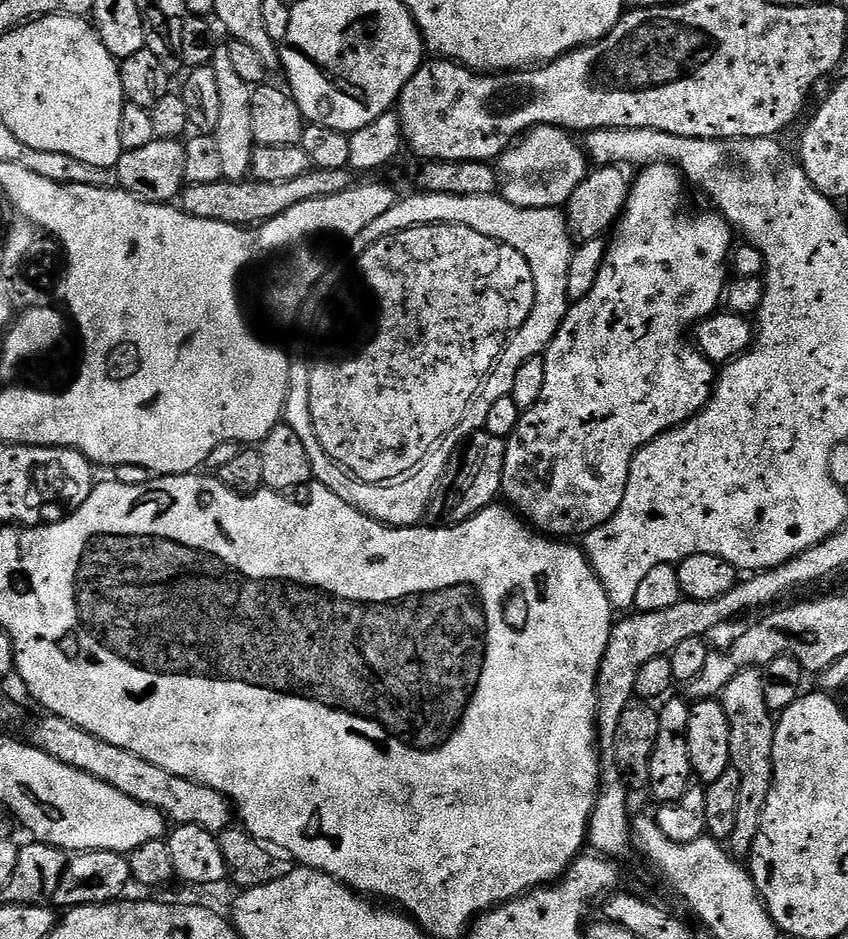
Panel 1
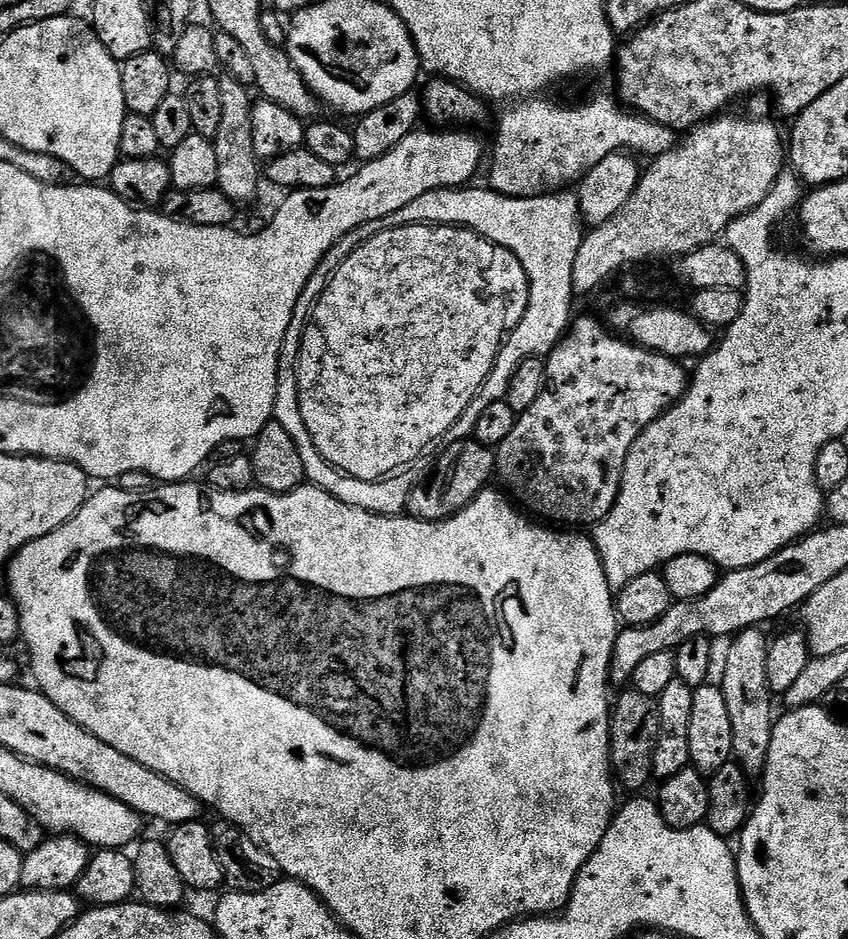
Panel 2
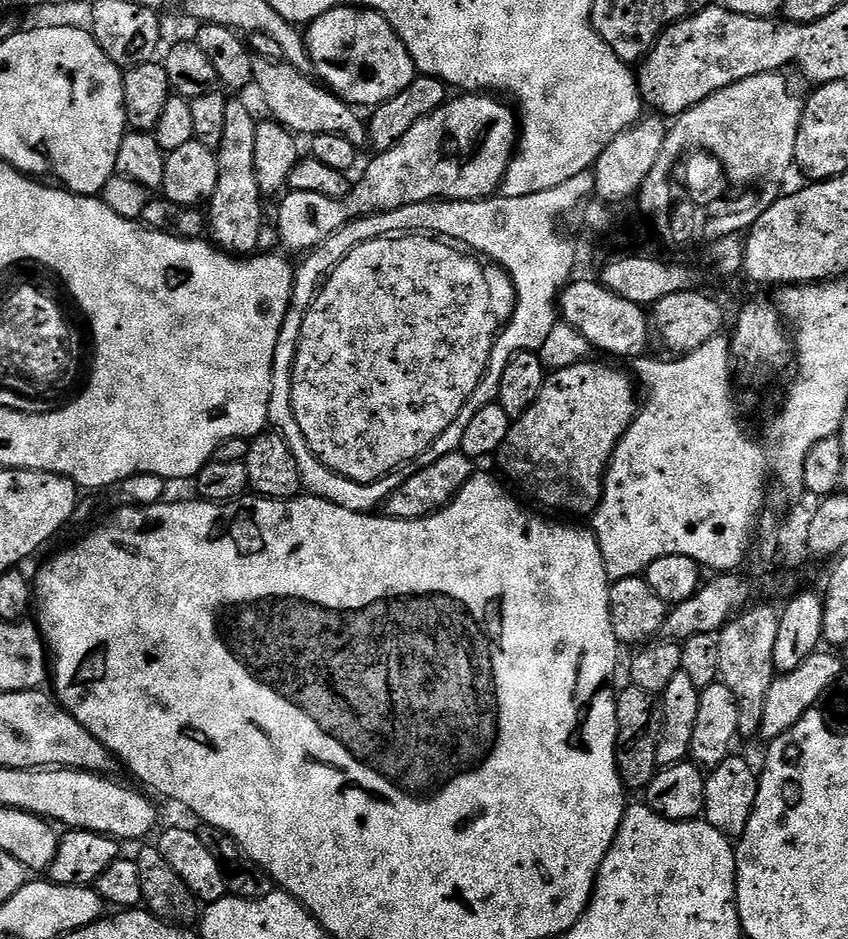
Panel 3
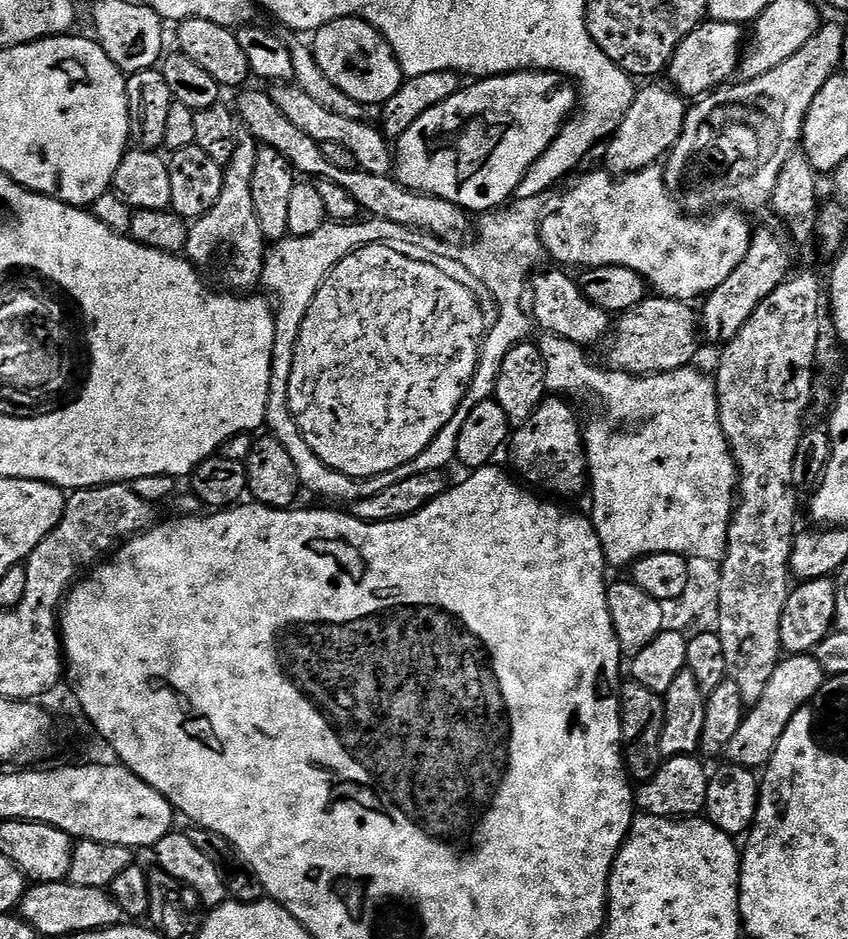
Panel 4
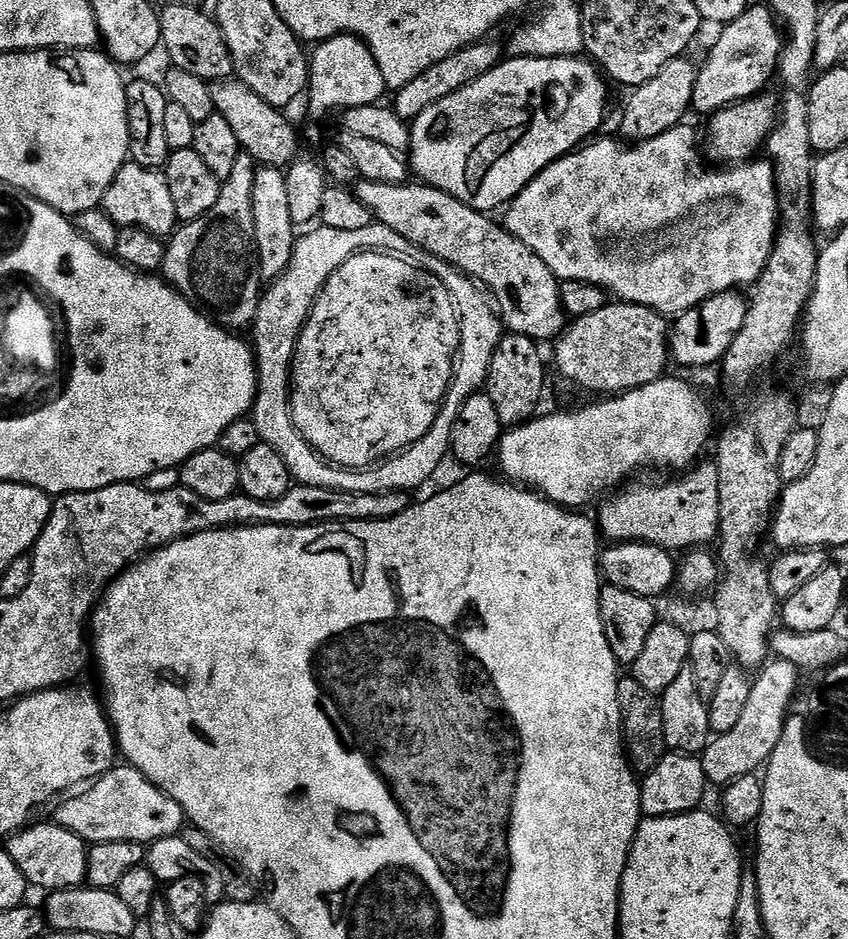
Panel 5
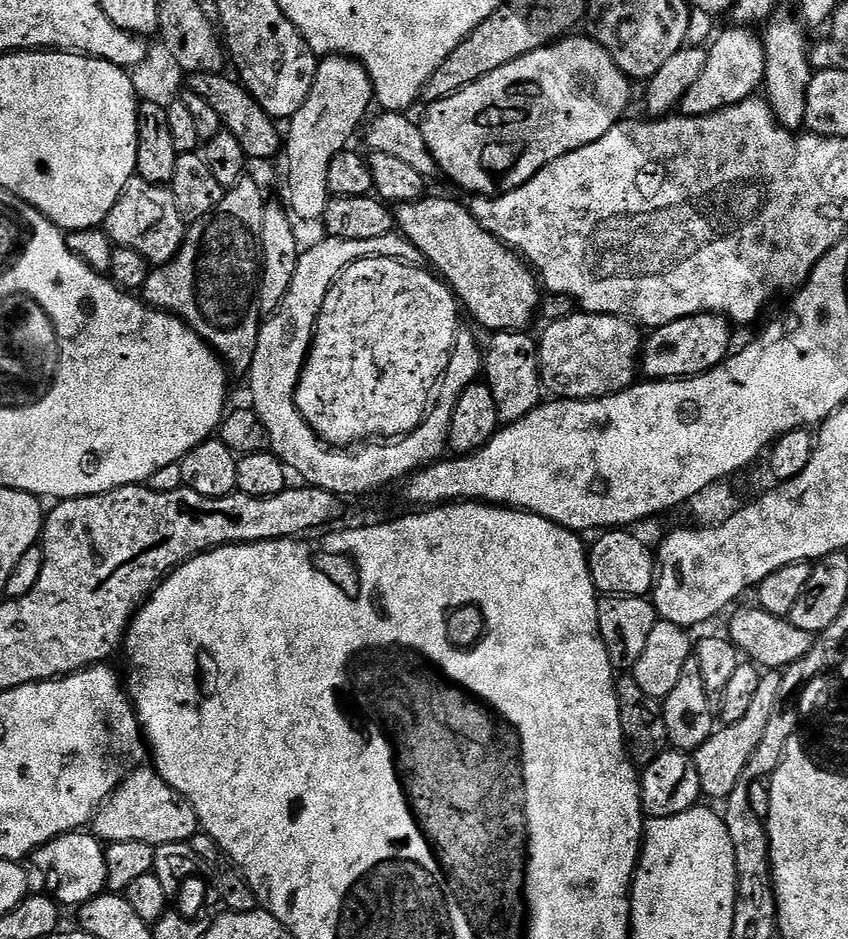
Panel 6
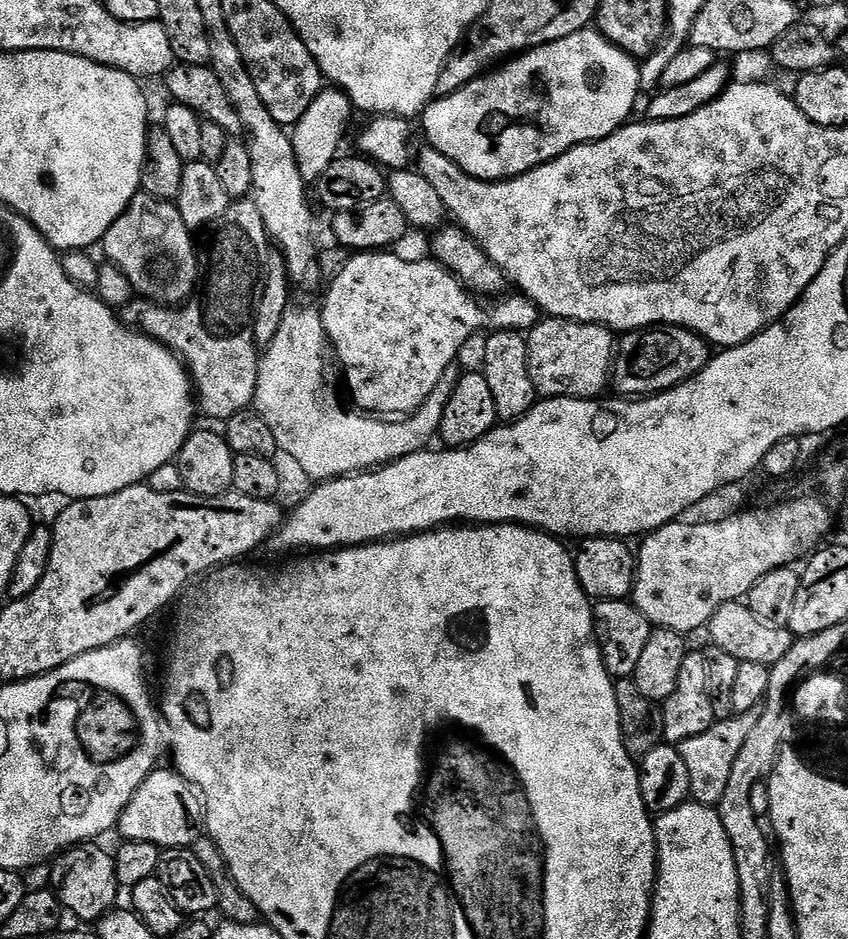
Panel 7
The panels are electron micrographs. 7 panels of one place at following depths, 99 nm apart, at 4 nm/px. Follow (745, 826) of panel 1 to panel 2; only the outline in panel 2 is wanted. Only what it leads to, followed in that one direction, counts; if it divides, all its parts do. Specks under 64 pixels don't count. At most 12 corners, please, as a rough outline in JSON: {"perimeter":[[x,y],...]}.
{"perimeter":[[769,637],[731,641],[719,681],[734,726],[732,755],[763,773],[772,741]]}

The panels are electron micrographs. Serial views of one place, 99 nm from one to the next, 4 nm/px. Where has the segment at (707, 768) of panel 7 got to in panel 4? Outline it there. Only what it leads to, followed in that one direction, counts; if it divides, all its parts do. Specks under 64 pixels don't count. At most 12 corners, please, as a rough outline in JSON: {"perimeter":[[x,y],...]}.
{"perimeter":[[785,655],[745,711],[727,759],[763,769],[790,718],[826,674],[815,655]]}

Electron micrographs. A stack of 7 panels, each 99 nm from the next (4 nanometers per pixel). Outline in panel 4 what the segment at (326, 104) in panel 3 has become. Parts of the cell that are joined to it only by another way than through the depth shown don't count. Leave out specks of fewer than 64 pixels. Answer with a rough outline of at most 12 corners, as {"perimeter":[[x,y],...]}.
{"perimeter":[[288,82],[274,106],[320,145],[354,154],[361,172],[389,175],[394,148],[375,123],[342,118]]}

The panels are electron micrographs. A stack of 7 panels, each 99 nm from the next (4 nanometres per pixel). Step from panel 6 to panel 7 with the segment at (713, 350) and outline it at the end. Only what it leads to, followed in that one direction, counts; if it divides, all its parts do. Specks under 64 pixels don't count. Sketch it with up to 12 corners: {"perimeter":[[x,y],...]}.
{"perimeter":[[676,324],[619,337],[611,383],[655,396],[712,359],[707,340]]}

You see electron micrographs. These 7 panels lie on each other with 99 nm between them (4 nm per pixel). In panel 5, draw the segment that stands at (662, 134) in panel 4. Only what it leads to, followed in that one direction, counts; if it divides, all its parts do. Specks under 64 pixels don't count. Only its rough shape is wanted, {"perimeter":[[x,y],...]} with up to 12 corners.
{"perimeter":[[666,62],[631,89],[619,135],[658,138],[692,108],[697,65]]}

